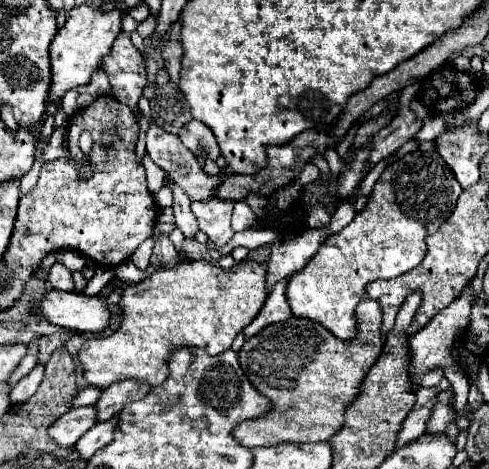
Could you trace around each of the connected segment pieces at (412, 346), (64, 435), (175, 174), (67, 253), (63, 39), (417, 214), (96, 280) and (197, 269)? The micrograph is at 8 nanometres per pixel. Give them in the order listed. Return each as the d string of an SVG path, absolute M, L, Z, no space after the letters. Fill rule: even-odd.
M464 288L462 294L448 308L444 308L436 318L432 318L432 322L428 326L424 326L424 330L420 330L416 336L410 336L410 342L408 342L408 376L410 376L410 384L414 386L414 390L422 386L424 374L428 374L434 368L442 370L444 376L448 378L448 382L456 390L456 410L458 410L458 414L468 419L473 416L471 412L468 412L470 384L468 384L466 374L462 372L462 366L452 356L452 344L456 342L456 338L460 334L464 334L464 328L468 326L470 306L472 306L472 292L468 288Z
M90 406L68 410L52 426L48 426L48 436L62 448L72 448L80 436L96 424L96 410Z
M140 98L140 100L138 100L138 108L140 108L140 112L148 118L146 150L148 150L150 158L152 158L152 162L158 164L160 168L164 168L166 174L168 174L168 176L170 176L170 178L172 178L172 180L174 180L174 182L188 194L188 198L190 198L192 202L208 202L208 198L212 196L214 188L222 182L224 172L220 172L220 174L216 174L216 176L206 174L204 168L198 164L196 156L192 156L192 152L190 152L184 144L180 144L180 138L174 136L174 134L164 132L164 130L152 120L152 116L150 116L150 104L148 104L146 98Z
M62 250L62 252L56 252L56 260L60 264L64 264L68 270L76 272L76 270L82 270L86 266L86 256L80 254L80 252L74 252L74 250Z
M82 4L70 10L66 24L58 30L56 38L52 40L52 102L58 102L62 94L70 88L80 84L88 84L92 74L102 66L104 58L110 54L110 48L120 34L124 10L120 6L106 10L102 4Z
M416 150L392 162L376 182L368 204L354 216L354 220L340 232L326 236L314 258L302 270L290 276L286 284L286 300L292 308L292 314L322 324L340 340L352 340L356 336L354 310L362 300L364 286L372 280L396 278L416 268L426 254L426 242L424 242L426 236L436 232L440 224L452 214L460 192L462 188L454 178L454 172L436 152Z
M97 267L93 278L88 282L82 293L88 296L96 296L114 276L114 268Z
M198 260L176 266L174 270L154 270L146 280L130 284L120 296L120 326L110 336L86 340L78 352L78 360L84 370L84 378L94 388L108 388L112 382L136 380L148 386L160 386L168 378L166 358L174 346L200 346L210 356L230 350L232 340L242 332L260 312L266 290L266 266L256 262L240 262L230 270L222 270L218 264Z

